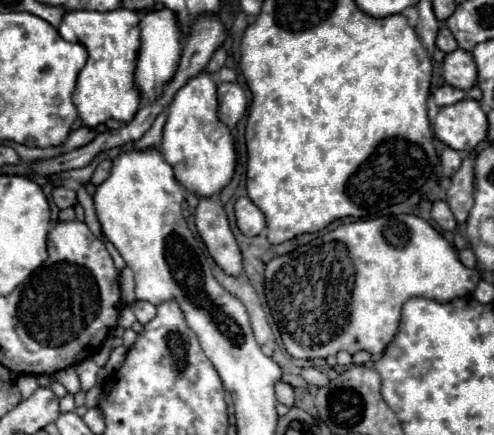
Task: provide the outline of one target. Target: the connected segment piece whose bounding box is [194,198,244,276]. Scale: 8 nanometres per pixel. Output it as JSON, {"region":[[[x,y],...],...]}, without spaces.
{"region":[[[200,198],[194,218],[198,234],[216,264],[230,276],[242,274],[242,254],[228,226],[228,218],[222,204],[216,198]]]}

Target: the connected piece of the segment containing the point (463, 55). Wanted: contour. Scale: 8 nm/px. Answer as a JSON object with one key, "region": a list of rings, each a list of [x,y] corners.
{"region":[[[458,48],[456,52],[448,52],[442,62],[442,76],[450,86],[470,90],[476,84],[476,64],[470,52]]]}

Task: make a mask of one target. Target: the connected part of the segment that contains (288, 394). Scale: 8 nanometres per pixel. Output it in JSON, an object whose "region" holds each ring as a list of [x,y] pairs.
{"region":[[[278,382],[276,384],[276,398],[278,398],[280,404],[292,408],[294,406],[294,388],[288,386],[288,384],[284,384],[284,382]]]}

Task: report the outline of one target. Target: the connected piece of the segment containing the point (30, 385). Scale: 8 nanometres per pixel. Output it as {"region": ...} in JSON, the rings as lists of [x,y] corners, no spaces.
{"region":[[[30,374],[18,376],[16,384],[18,384],[20,392],[22,392],[22,400],[26,400],[28,396],[32,396],[32,392],[36,392],[36,388],[38,388],[38,380],[34,376],[30,376]]]}

